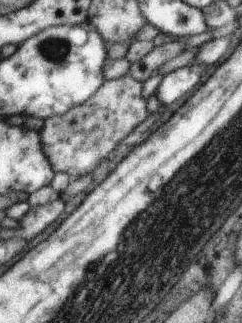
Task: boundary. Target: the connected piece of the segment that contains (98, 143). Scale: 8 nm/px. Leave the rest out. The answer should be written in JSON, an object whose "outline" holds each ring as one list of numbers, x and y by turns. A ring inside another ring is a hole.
{"outline":[[124,73,117,79,104,80,103,86,86,103,79,104,78,107,72,107,70,111,44,121,39,133,42,153,48,159,50,167,55,173,66,173,72,180,75,180,84,174,88,174,88,172,92,172,100,164,101,160,106,160,108,154,116,148,122,138,126,138,136,126,146,120,146,116,148,116,146,108,148,108,146,100,142,98,142,83,136,81,133,76]]}

